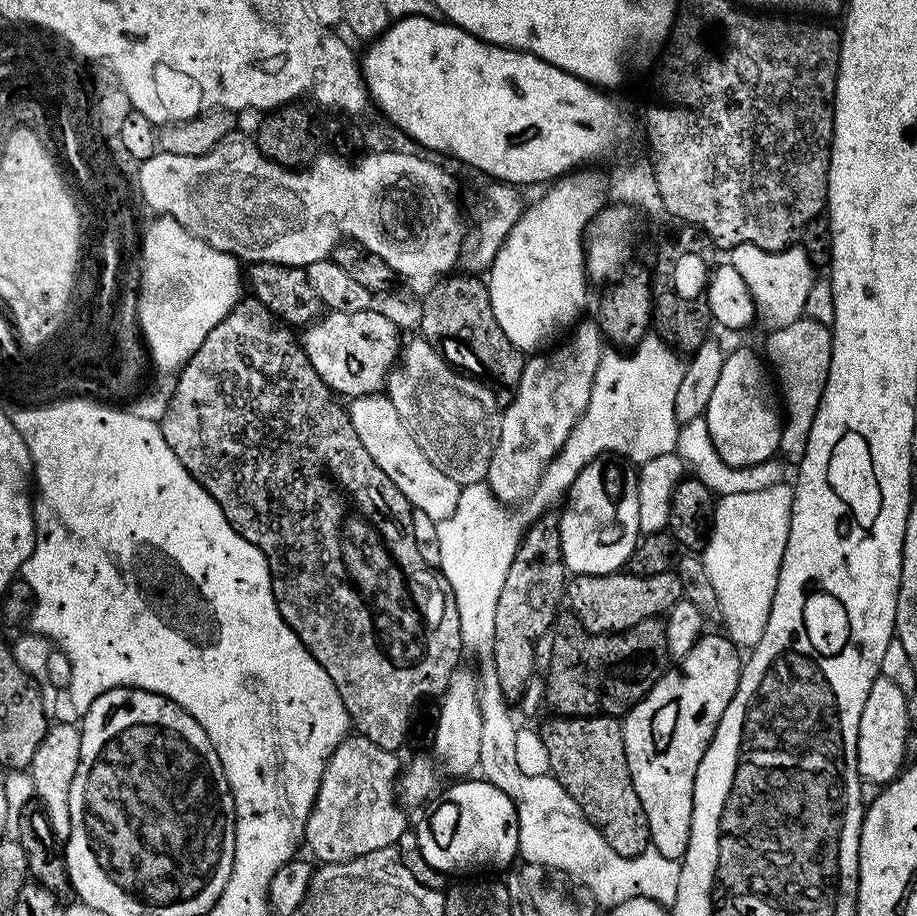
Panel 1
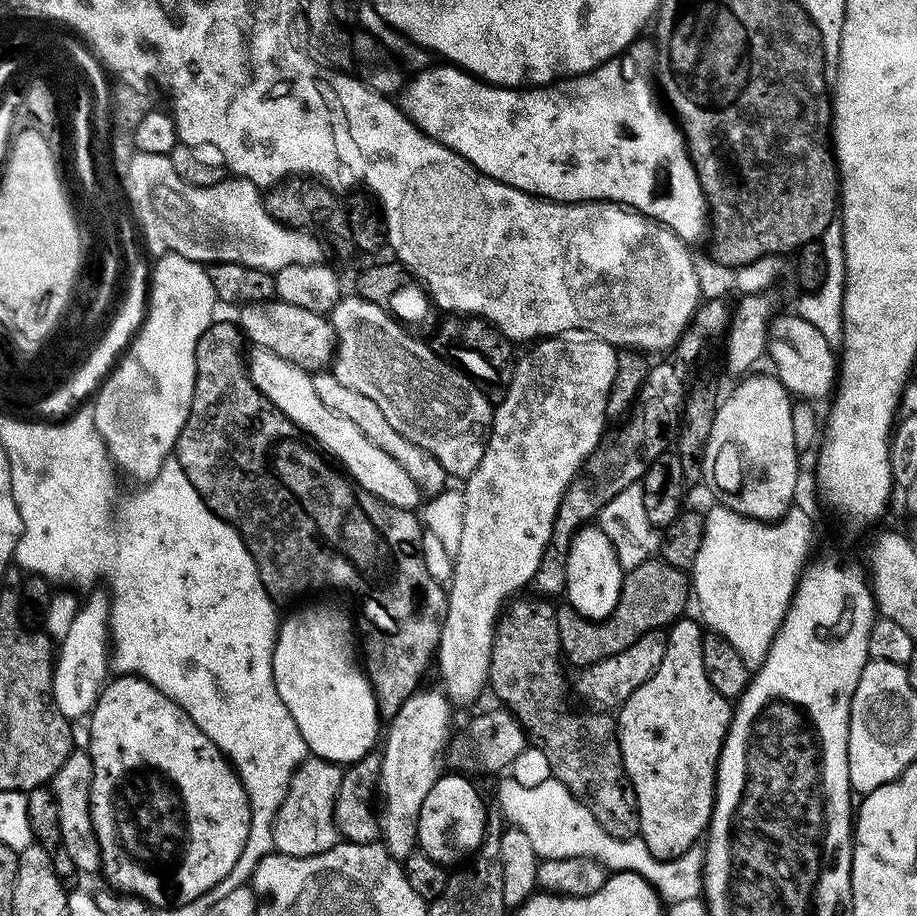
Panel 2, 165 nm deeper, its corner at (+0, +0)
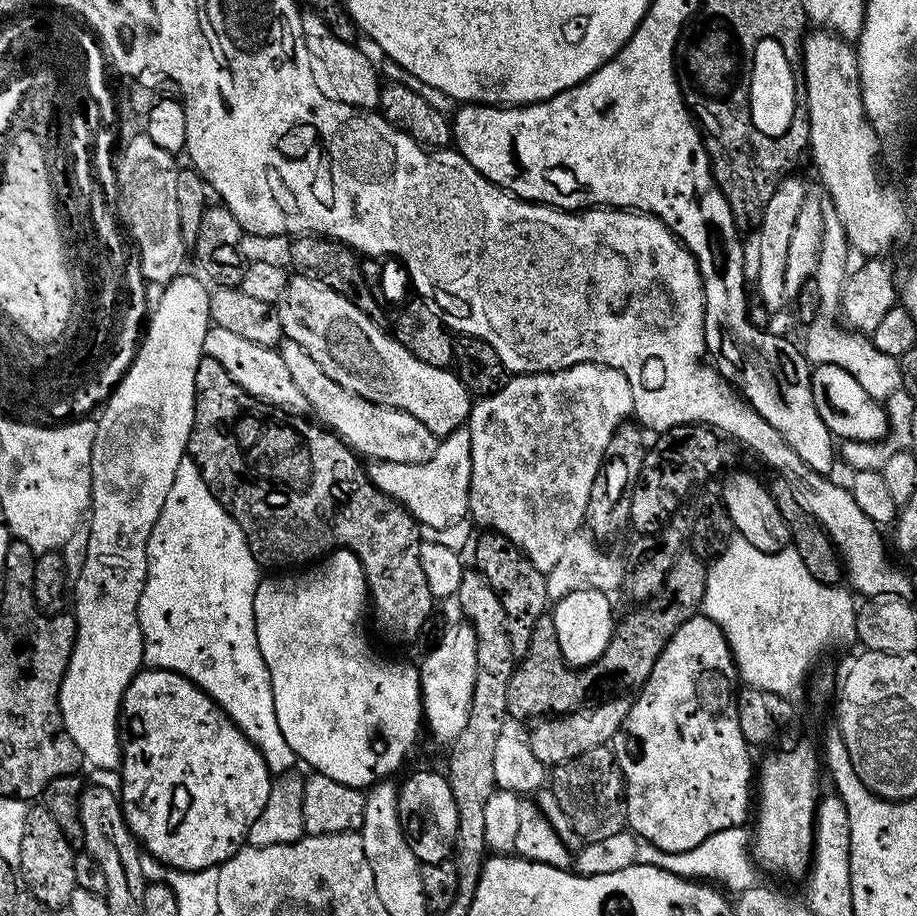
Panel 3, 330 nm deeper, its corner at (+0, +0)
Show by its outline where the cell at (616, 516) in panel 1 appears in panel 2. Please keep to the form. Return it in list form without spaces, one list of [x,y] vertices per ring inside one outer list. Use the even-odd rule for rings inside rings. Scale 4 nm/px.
[[[585,526],[576,533],[568,551],[564,592],[567,603],[579,616],[588,620],[605,620],[618,606],[618,594],[622,590],[626,572],[620,567],[610,538],[598,526]]]

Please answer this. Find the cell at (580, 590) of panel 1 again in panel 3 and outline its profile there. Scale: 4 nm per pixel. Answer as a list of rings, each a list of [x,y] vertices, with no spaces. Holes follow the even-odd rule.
[[[686,550],[678,554],[674,566],[670,566],[670,572],[666,574],[660,591],[643,604],[633,607],[631,609],[633,612],[621,624],[619,621],[613,627],[606,650],[586,668],[573,668],[564,660],[556,641],[551,615],[546,614],[538,618],[534,634],[530,636],[530,646],[512,669],[506,694],[509,717],[513,721],[532,722],[553,714],[575,712],[585,707],[583,704],[591,698],[592,691],[599,684],[608,684],[611,680],[617,680],[628,688],[633,687],[632,689],[644,685],[650,678],[650,670],[654,670],[654,662],[658,662],[658,654],[662,654],[666,642],[674,638],[678,626],[682,626],[682,622],[686,622],[701,611],[707,577],[705,561],[695,552]]]

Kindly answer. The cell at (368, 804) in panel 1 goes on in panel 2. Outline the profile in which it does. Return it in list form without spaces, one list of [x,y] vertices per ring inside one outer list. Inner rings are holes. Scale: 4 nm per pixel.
[[[309,755],[292,773],[288,793],[272,823],[272,846],[281,856],[313,856],[330,850],[338,842],[334,802],[344,777],[339,764]]]

